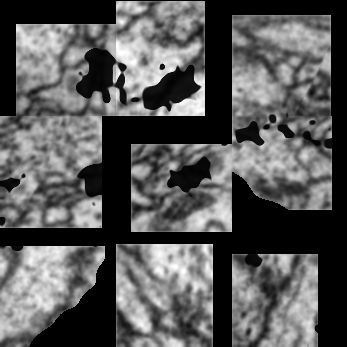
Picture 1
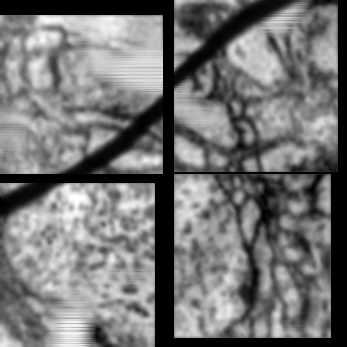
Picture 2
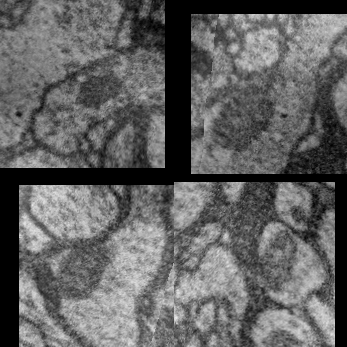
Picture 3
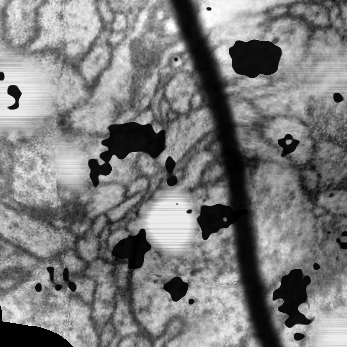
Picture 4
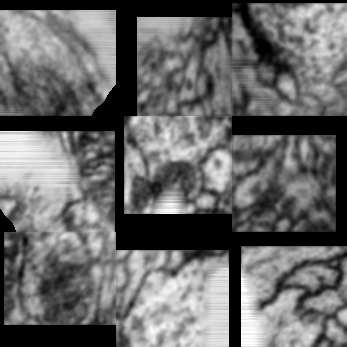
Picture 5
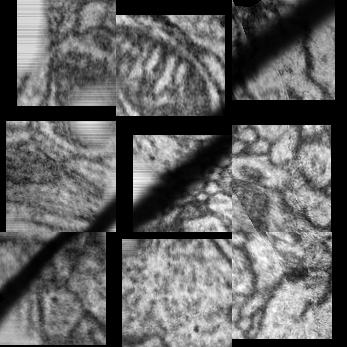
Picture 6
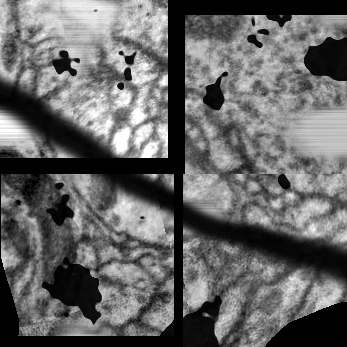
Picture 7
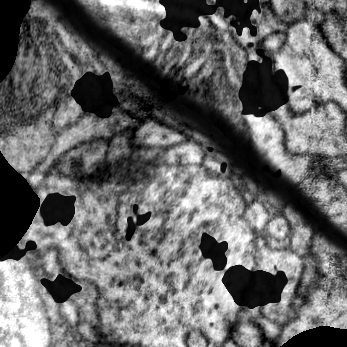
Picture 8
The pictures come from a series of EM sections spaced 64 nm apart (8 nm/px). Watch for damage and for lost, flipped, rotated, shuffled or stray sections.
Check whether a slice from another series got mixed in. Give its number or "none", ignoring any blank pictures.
3

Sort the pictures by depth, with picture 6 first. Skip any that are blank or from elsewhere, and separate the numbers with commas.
6, 5, 1, 8, 4, 2, 7

